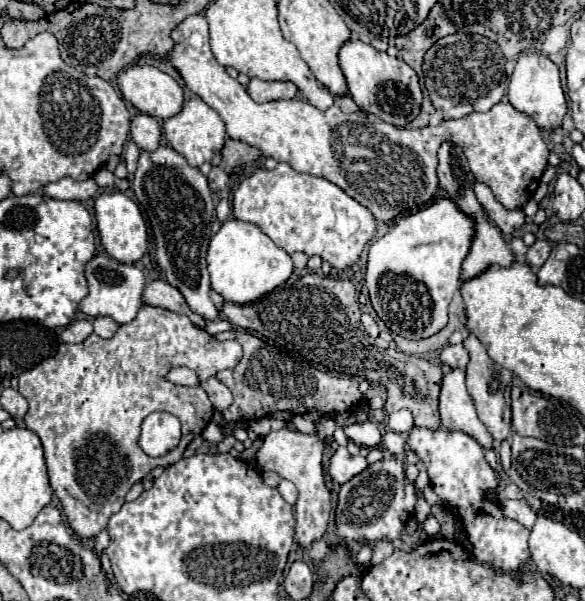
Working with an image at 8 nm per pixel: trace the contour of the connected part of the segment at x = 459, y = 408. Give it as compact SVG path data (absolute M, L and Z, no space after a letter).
M452 370L442 380L440 418L444 428L464 432L476 438L476 442L480 442L484 450L494 450L494 438L492 434L488 434L486 426L480 422L474 410L474 402L466 390L462 370Z

